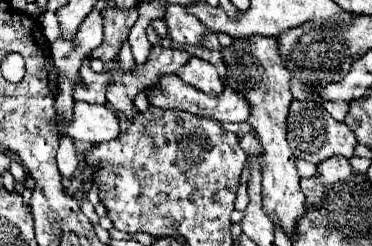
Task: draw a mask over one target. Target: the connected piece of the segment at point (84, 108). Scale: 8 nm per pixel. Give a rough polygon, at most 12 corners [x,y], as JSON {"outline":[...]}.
{"outline":[[74,103],[70,123],[56,115],[60,133],[92,145],[120,133],[106,105]]}

